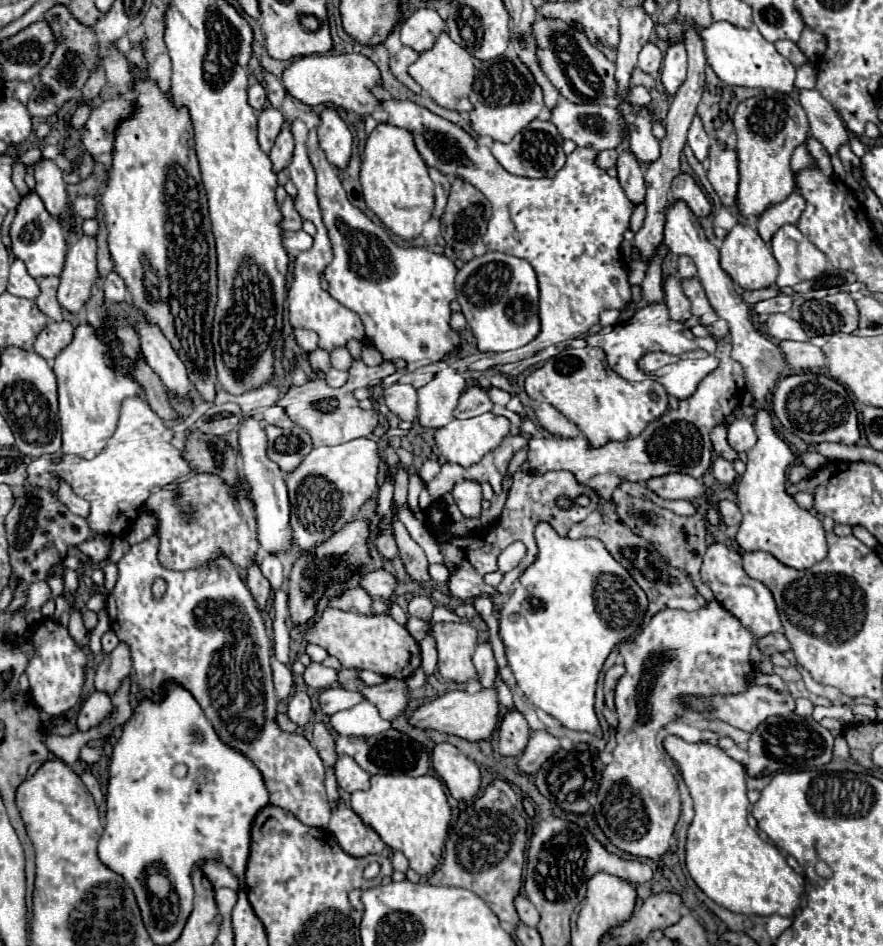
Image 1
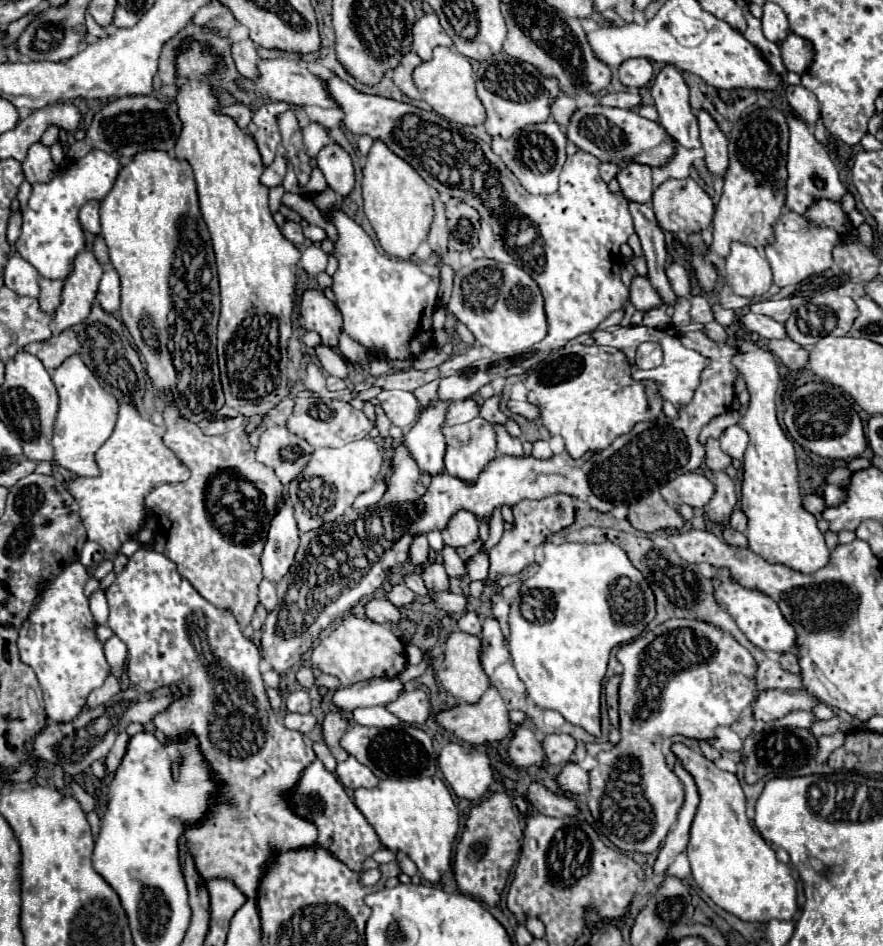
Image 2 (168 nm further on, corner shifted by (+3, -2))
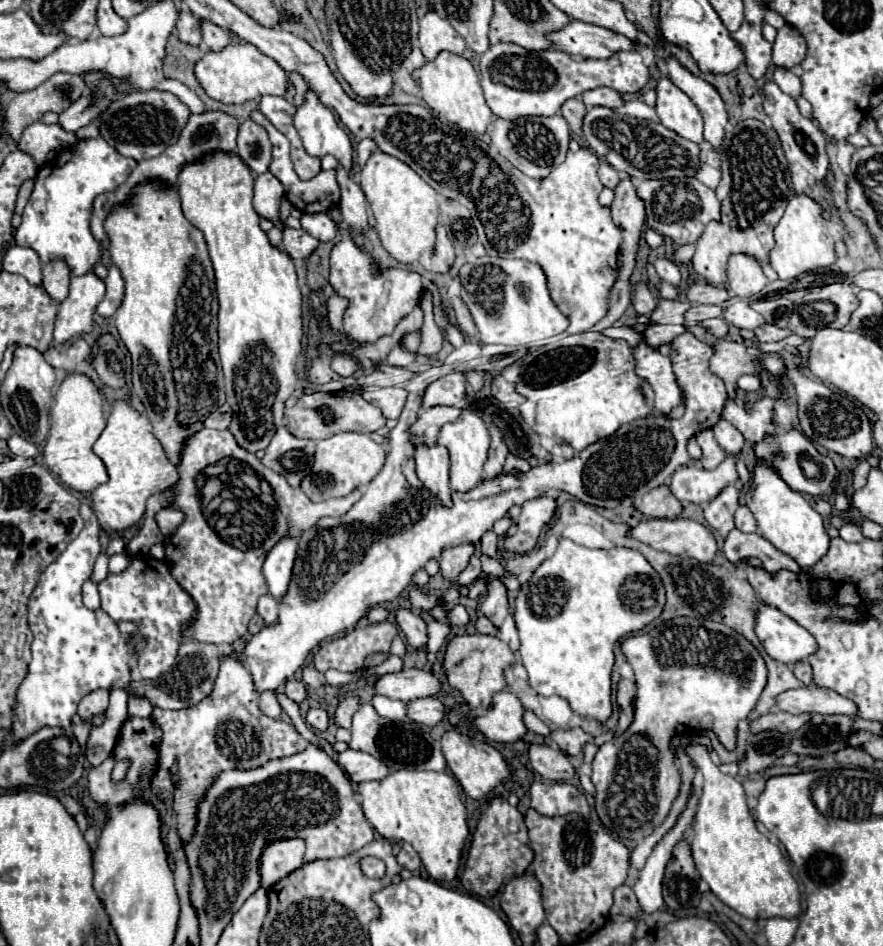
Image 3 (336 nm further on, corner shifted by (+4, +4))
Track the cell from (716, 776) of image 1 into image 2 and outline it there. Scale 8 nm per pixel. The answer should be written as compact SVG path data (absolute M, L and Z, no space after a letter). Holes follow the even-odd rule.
M673 744L673 754L683 762L683 766L689 770L689 774L695 778L701 804L697 808L695 820L691 824L691 840L687 846L687 856L693 870L693 880L701 886L701 890L723 910L729 914L745 920L745 922L769 922L773 918L777 920L793 920L797 916L797 882L791 876L791 868L777 860L775 850L755 832L755 828L749 824L749 818L745 814L745 796L741 790L741 784L735 774L719 770L711 760L707 760L701 752L687 748L685 744Z

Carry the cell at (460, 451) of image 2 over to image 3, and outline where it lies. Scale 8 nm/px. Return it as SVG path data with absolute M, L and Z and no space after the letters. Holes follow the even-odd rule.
M464 412L458 422L444 424L438 434L438 444L444 444L450 452L450 486L452 490L468 492L472 490L482 478L482 466L486 462L486 452L490 446L490 436L486 424L480 416L472 412Z

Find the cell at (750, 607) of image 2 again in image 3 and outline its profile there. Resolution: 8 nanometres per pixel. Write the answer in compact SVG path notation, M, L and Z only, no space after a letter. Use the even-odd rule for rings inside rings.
M774 606L758 608L754 630L768 656L782 664L796 664L816 652L814 636Z

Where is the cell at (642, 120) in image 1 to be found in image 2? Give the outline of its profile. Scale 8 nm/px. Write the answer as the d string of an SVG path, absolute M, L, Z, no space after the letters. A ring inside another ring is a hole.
M629 164L619 170L617 182L621 186L621 194L627 202L647 204L653 194L653 182L651 182L651 168L641 164Z

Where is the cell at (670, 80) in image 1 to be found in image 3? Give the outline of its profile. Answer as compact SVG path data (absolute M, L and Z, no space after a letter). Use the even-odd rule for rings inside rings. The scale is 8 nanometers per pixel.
M666 76L658 78L656 84L656 112L660 122L668 126L668 130L680 134L686 140L700 144L702 138L702 116L694 102Z

